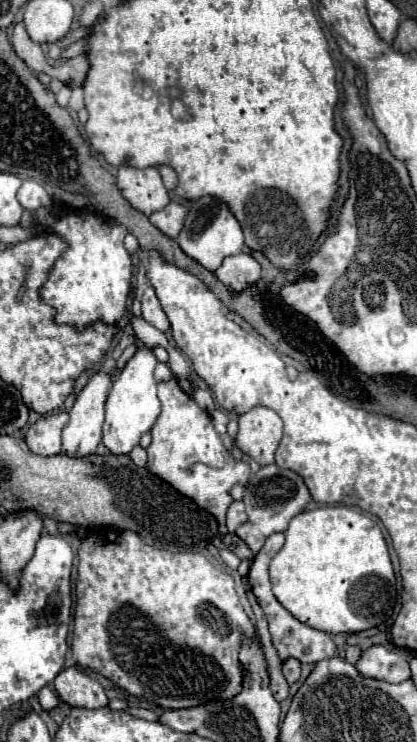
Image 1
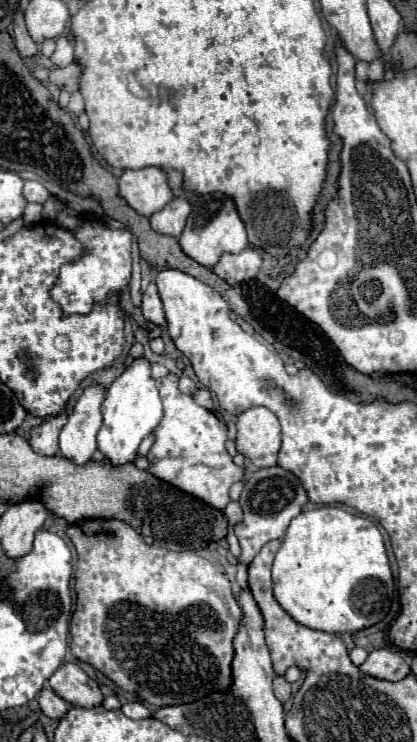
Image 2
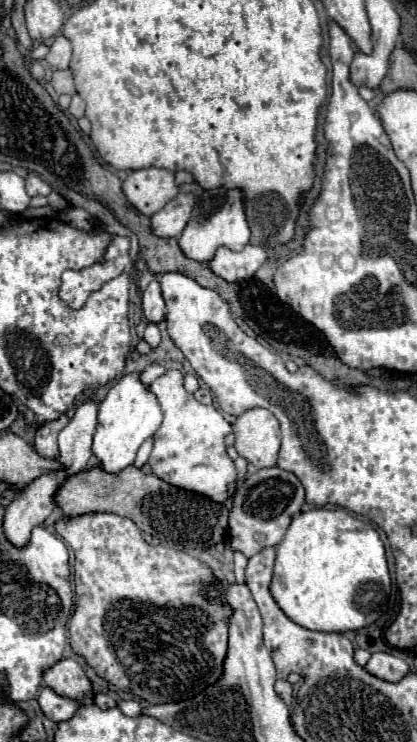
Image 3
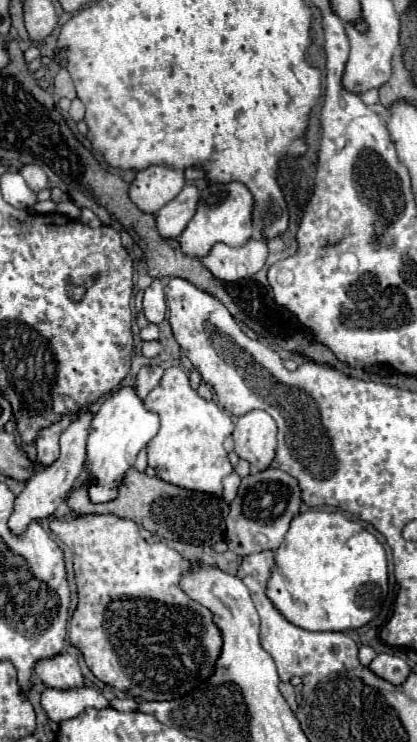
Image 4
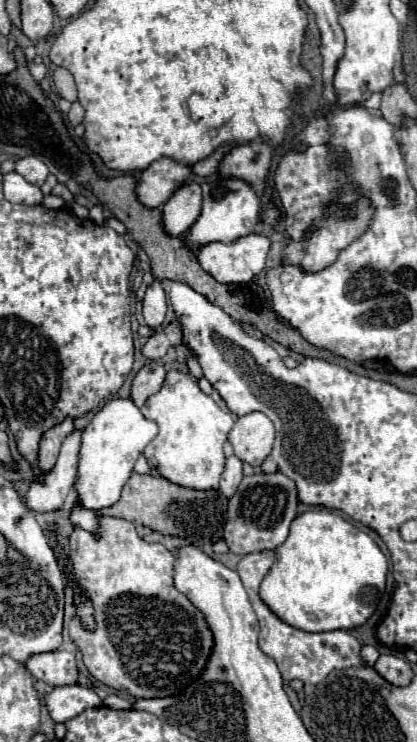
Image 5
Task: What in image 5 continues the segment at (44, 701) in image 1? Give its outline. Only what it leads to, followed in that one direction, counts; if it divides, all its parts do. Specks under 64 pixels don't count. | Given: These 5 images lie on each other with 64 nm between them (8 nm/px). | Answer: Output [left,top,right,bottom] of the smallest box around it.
[46,686,102,722]

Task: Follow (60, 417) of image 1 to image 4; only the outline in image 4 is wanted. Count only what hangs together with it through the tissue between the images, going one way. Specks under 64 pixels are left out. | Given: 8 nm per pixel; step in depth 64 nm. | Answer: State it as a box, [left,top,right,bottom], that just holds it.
[36,416,70,468]

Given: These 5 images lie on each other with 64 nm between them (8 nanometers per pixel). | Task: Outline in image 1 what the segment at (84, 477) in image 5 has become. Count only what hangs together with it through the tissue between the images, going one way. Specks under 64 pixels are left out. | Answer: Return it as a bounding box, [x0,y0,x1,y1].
[102,348,160,456]

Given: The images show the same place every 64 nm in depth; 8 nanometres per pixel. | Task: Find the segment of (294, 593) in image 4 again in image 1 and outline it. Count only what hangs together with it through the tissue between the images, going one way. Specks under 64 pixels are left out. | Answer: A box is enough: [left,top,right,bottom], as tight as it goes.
[270,504,396,634]

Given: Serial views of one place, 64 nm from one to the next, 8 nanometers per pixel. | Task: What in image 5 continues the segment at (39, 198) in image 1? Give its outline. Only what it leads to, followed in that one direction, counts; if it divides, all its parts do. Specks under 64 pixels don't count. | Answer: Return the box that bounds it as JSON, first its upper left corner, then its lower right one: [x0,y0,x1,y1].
[16,154,48,186]

